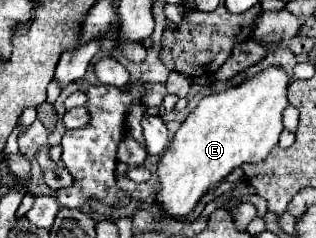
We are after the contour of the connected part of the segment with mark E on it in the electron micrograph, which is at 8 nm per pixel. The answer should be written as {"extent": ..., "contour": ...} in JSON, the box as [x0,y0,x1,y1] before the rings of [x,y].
{"extent":[157,66,291,218],"contour":[[[269,66],[237,86],[201,98],[159,162],[157,202],[161,202],[167,218],[189,214],[199,198],[233,168],[267,158],[267,154],[279,144],[283,132],[283,110],[289,106],[289,82],[291,76],[283,66]]]}

